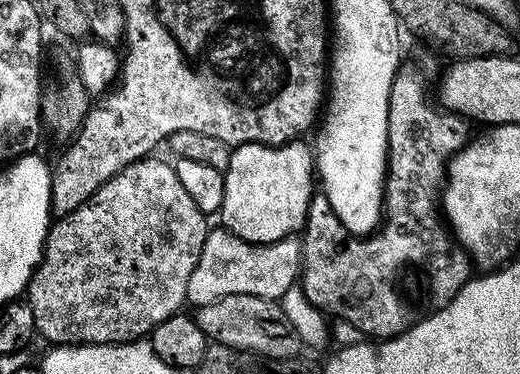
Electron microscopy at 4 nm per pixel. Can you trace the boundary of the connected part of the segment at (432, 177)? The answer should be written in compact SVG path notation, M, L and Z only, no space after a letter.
M401 62L392 82L388 106L388 170L384 180L384 213L378 230L367 237L349 233L340 224L340 218L323 193L313 194L308 206L308 221L302 228L302 270L298 276L298 286L318 310L329 317L349 322L369 340L394 339L414 322L407 301L400 296L400 274L407 267L421 267L424 270L428 287L440 305L450 302L473 278L474 264L446 226L440 204L448 161L468 146L468 127L469 120L463 116L432 104L428 75L418 64Z

